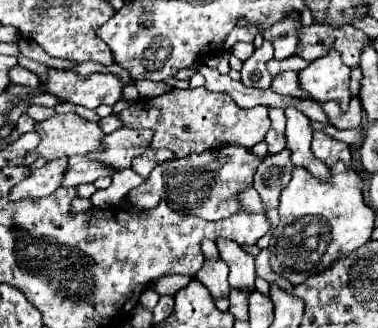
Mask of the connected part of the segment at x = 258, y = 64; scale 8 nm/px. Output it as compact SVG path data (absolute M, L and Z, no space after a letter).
M264 42L246 62L244 62L244 68L242 68L242 82L246 86L254 86L254 88L260 88L260 90L266 90L270 88L270 74L266 70L266 62L274 58L274 48L270 42Z

